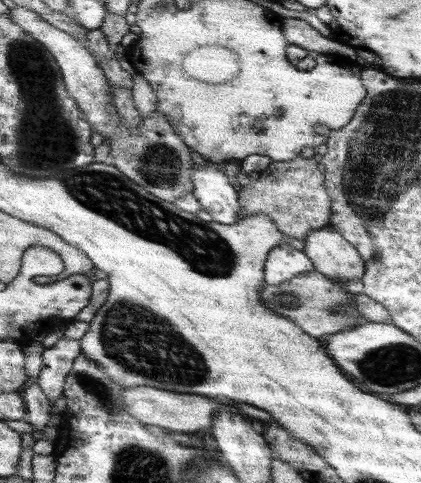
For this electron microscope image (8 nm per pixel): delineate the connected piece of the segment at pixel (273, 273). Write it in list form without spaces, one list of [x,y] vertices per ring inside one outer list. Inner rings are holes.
[[[285,244],[272,249],[265,260],[263,282],[279,285],[300,274],[308,274],[315,270],[308,255]]]

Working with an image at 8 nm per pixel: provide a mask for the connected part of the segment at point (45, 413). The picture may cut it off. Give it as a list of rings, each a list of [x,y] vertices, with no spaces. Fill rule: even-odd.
[[[37,380],[29,382],[27,387],[24,388],[22,398],[26,409],[24,420],[32,426],[35,433],[40,433],[51,420],[49,398],[41,391]]]

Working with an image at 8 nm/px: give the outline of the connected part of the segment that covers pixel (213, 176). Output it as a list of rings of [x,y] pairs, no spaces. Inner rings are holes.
[[[207,161],[200,167],[193,162],[192,193],[198,199],[200,208],[211,216],[212,221],[229,225],[236,222],[236,214],[241,208],[238,204],[239,192],[224,171],[223,164]]]

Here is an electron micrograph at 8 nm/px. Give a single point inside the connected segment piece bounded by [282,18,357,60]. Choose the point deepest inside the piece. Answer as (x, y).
(297, 32)

